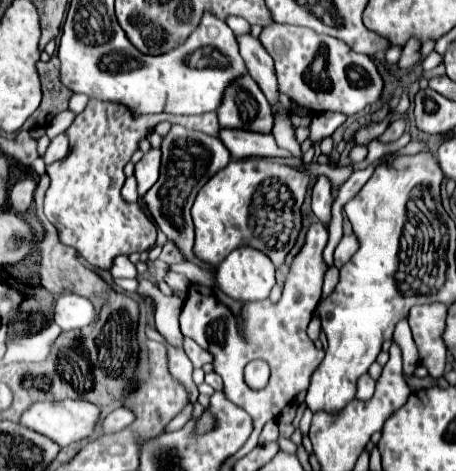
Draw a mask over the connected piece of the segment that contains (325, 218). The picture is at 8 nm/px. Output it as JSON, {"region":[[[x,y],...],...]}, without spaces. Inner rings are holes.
{"region":[[[319,175],[313,187],[313,213],[325,225],[331,219],[331,183],[325,175]]]}

